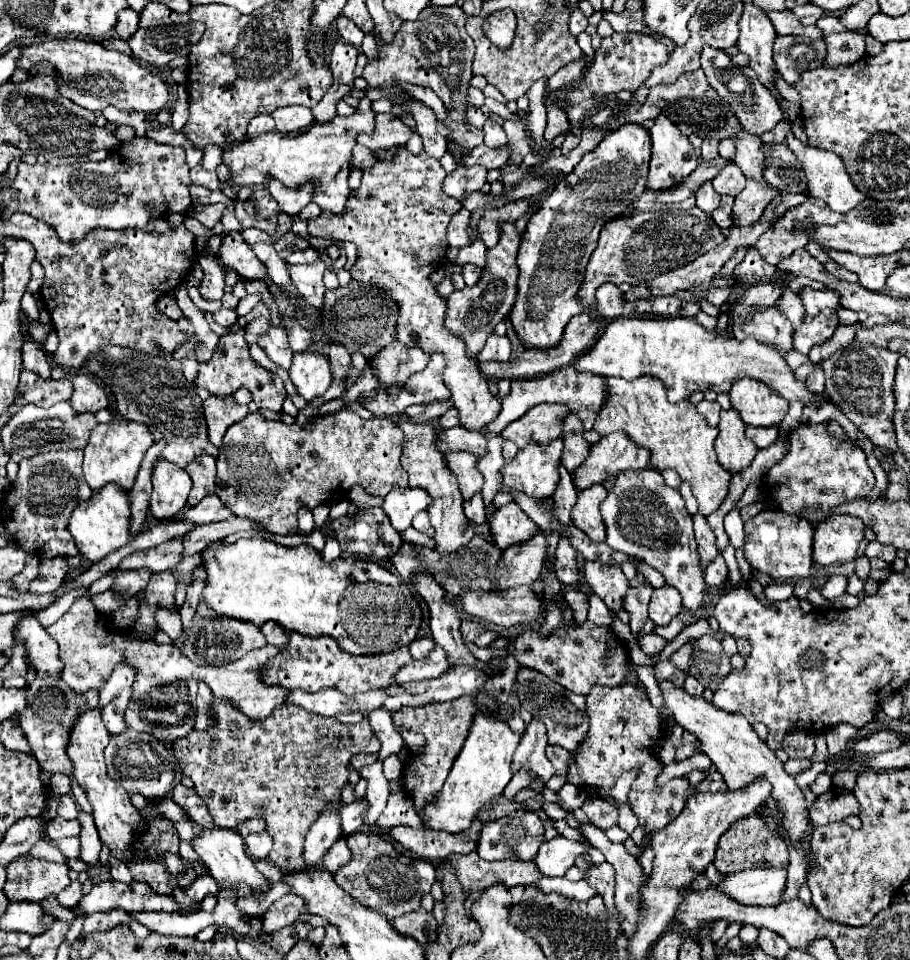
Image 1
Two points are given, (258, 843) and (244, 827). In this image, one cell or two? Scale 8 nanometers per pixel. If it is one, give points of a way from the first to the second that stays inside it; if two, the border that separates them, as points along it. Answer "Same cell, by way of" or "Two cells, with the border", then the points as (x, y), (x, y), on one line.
Two cells, with the border (244, 837), (266, 831)

